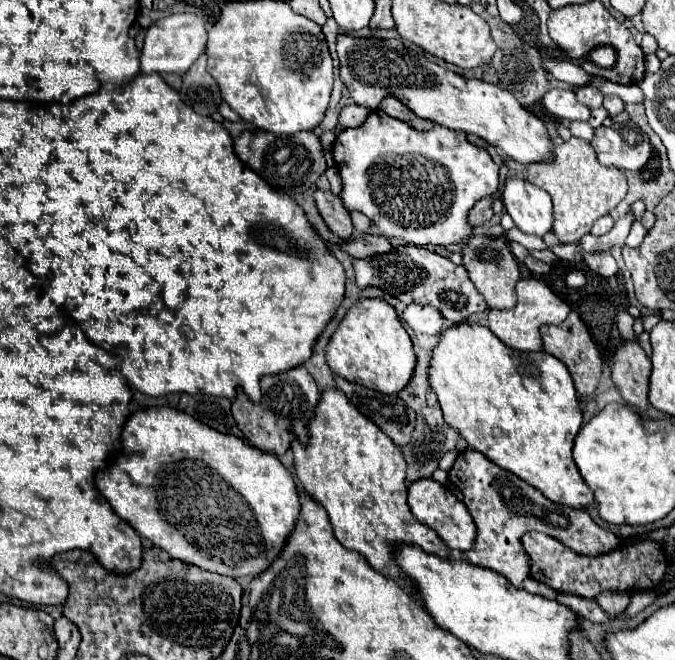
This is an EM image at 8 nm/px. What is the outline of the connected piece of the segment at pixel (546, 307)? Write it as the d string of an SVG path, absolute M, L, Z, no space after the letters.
M522 278L516 284L518 302L510 310L490 310L488 312L488 328L510 348L522 350L522 352L540 352L542 350L542 338L540 338L540 326L542 324L560 324L568 318L570 306L564 304L542 280L536 278Z

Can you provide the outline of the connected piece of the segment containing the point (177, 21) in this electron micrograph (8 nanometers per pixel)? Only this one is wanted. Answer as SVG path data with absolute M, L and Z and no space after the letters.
M170 14L164 16L160 20L156 20L152 26L148 26L146 36L144 36L144 46L142 46L142 72L150 74L150 72L174 72L174 74L184 74L190 64L194 64L194 60L204 52L206 48L206 26L202 16L198 14Z

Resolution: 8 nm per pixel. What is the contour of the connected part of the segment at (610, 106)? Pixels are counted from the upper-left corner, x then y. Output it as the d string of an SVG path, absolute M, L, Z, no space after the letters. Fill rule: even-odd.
M604 96L604 108L610 112L610 116L616 116L624 110L624 102L618 96Z

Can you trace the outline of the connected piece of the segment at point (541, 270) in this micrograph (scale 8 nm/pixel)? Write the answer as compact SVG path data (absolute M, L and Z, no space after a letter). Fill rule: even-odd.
M526 256L524 264L526 264L526 268L528 268L530 272L534 272L534 274L548 274L548 272L550 272L550 266L548 266L548 264L544 264L544 262L540 262L540 260L532 258L532 256Z

